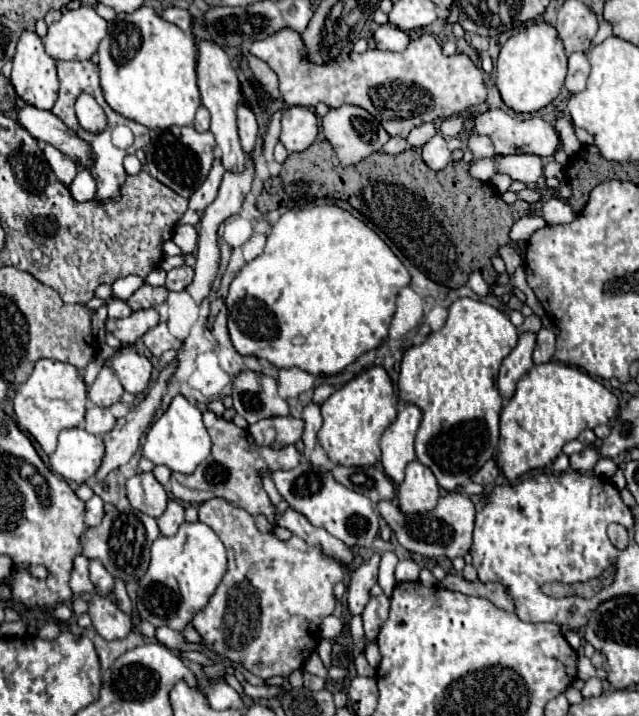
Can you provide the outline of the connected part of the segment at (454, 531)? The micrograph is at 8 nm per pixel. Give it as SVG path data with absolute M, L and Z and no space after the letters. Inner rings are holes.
M448 492L446 496L442 496L436 504L434 510L430 512L422 512L422 514L406 514L398 508L396 502L388 502L382 500L382 504L376 506L380 516L386 520L386 524L390 526L392 534L396 536L396 540L414 554L420 556L428 556L428 558L458 558L464 556L472 544L472 528L474 528L474 504L470 502L470 498L462 496L462 492Z

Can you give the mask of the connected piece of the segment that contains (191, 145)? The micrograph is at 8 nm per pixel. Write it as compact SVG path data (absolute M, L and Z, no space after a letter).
M170 126L166 130L154 130L150 144L144 148L146 152L146 172L178 192L184 198L190 198L192 192L206 180L212 160L214 160L214 134L196 132L192 126Z

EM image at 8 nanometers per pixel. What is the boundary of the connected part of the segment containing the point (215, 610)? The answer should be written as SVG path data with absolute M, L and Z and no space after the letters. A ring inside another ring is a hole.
M222 498L202 502L198 506L198 516L200 522L208 524L226 546L228 572L224 574L216 592L210 596L204 610L192 618L192 626L200 632L200 636L210 648L230 658L232 662L242 664L248 672L260 678L288 676L292 670L302 668L302 664L308 660L308 656L316 650L320 642L320 622L334 610L336 600L332 590L334 584L342 582L344 578L342 566L334 564L334 560L330 558L320 556L316 548L304 544L304 540L298 536L292 536L284 542L278 540L272 532L262 534L256 528L254 518L246 510L234 508Z

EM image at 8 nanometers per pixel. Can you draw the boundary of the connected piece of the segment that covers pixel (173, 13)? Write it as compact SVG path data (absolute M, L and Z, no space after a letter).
M166 8L164 14L162 14L164 20L176 24L178 28L182 28L186 34L192 34L192 22L194 22L194 16L190 10L184 10L184 8Z

